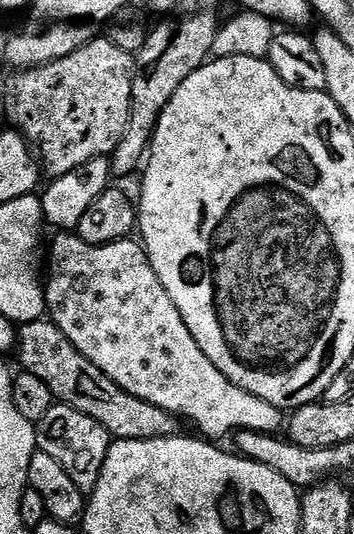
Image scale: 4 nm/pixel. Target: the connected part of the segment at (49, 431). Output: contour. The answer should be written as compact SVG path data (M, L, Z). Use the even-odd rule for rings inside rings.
M55 403L37 421L36 439L38 449L52 455L52 459L56 459L56 463L60 463L64 471L68 471L72 483L76 483L76 487L80 487L82 493L90 495L93 492L112 442L110 432L103 425L72 407Z

